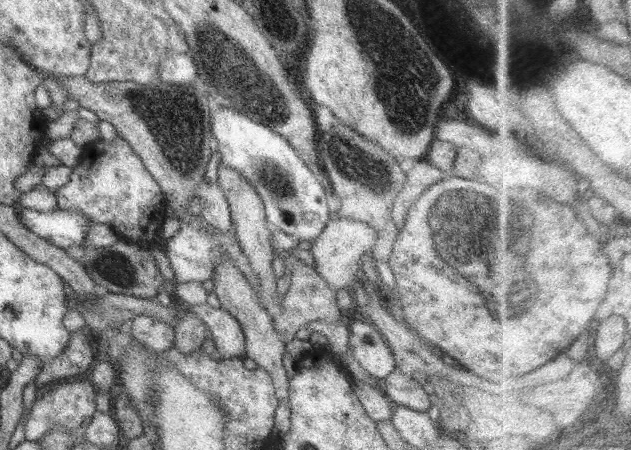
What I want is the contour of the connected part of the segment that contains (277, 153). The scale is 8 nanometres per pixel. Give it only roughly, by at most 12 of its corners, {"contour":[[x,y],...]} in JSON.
{"contour":[[237,109],[213,115],[221,163],[266,219],[314,242],[333,203],[295,149]]}

